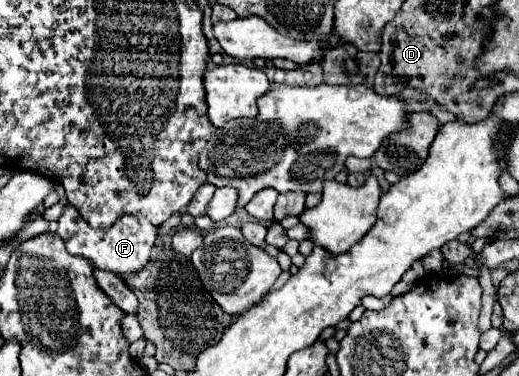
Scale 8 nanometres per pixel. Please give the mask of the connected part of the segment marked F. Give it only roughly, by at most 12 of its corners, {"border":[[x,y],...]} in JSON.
{"border":[[67,204],[57,234],[69,254],[123,276],[151,260],[157,228],[123,216],[107,232]]}

